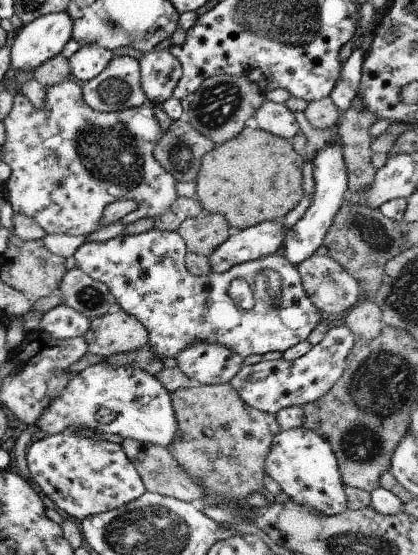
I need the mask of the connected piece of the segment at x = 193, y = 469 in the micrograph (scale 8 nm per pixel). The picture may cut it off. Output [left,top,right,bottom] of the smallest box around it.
[167,382,280,505]

